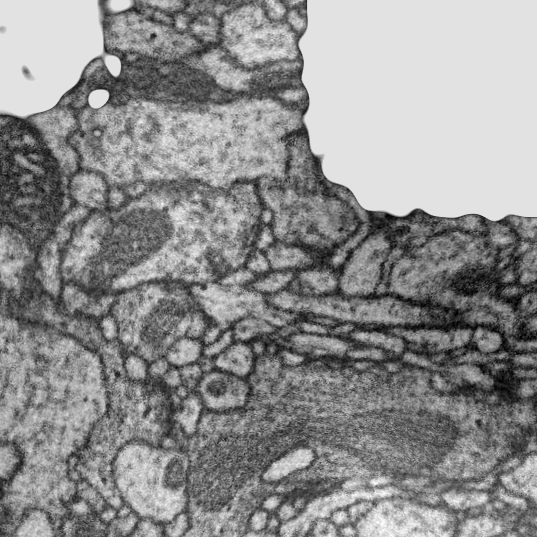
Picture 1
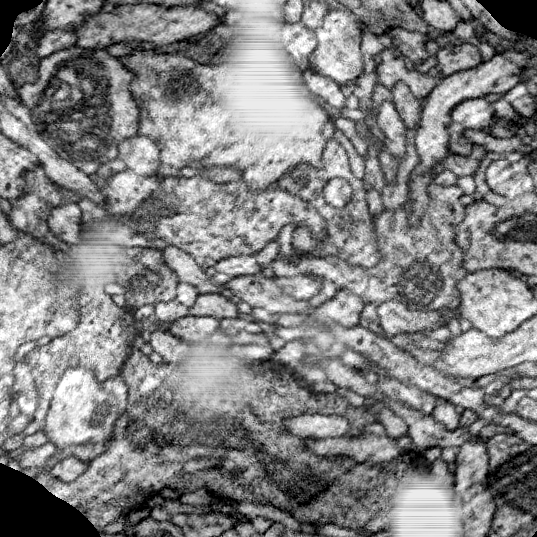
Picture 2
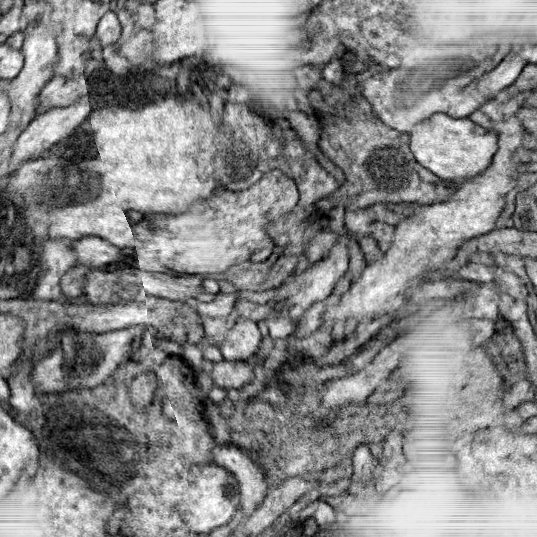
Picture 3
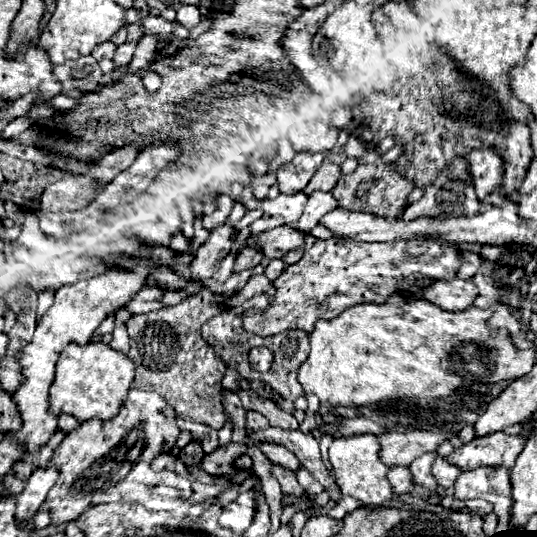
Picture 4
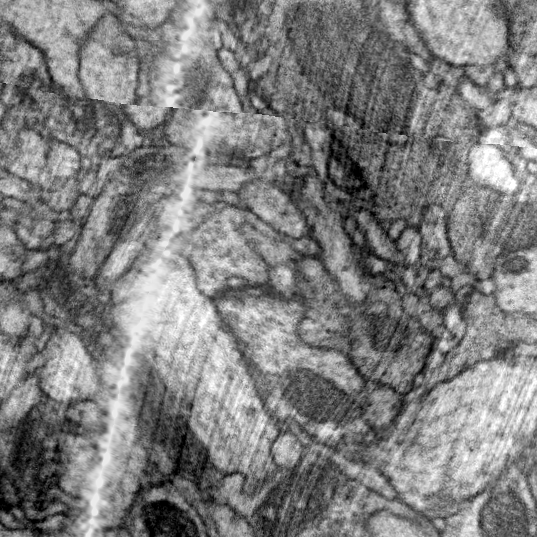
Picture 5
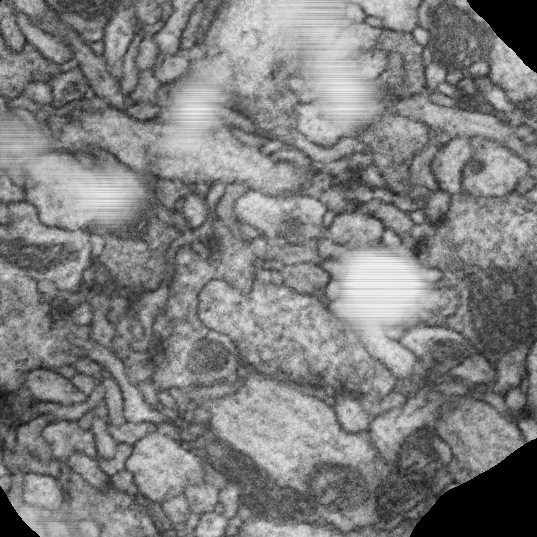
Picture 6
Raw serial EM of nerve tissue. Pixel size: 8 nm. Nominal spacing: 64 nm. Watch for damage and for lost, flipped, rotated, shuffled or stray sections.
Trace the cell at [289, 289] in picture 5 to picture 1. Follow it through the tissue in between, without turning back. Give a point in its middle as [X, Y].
[281, 256]

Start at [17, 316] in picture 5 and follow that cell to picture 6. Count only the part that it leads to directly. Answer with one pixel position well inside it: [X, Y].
[88, 466]

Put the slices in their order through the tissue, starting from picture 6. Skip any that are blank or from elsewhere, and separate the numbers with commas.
6, 3, 4, 2, 1, 5

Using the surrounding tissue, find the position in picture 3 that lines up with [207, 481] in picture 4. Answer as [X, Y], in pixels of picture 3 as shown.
[342, 31]

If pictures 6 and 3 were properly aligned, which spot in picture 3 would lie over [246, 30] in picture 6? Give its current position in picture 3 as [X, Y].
[470, 380]

